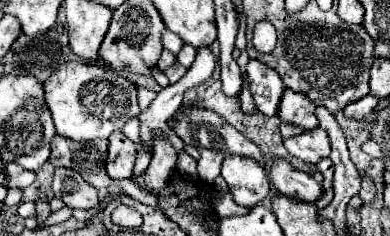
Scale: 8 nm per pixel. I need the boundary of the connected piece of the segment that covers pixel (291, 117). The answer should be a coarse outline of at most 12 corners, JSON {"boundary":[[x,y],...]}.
{"boundary":[[285,91],[279,117],[285,123],[319,127],[311,99]]}

